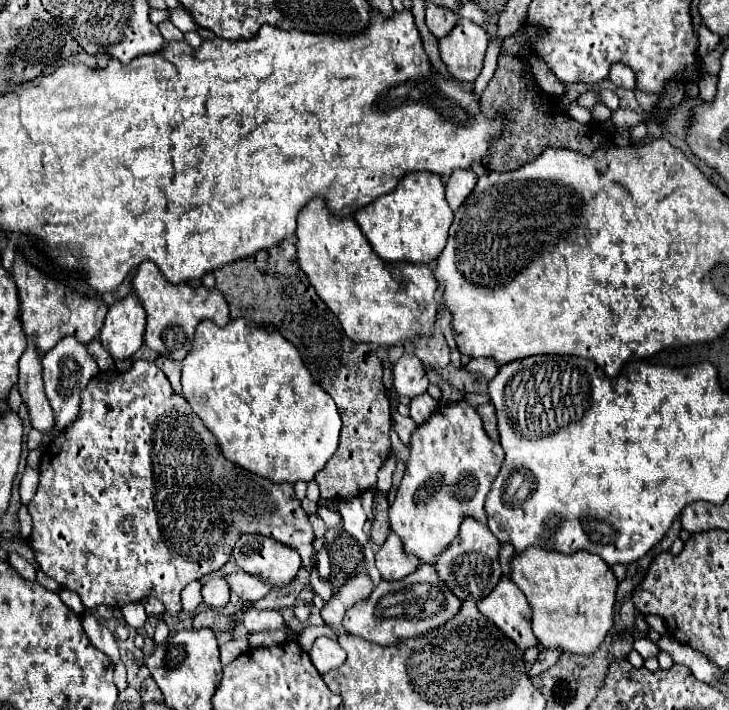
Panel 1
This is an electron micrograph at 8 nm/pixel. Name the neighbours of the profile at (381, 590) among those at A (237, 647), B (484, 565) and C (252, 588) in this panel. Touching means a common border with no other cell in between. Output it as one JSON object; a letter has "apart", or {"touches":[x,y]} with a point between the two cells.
{"A":"apart","B":{"touches":[444,583]},"C":"apart"}

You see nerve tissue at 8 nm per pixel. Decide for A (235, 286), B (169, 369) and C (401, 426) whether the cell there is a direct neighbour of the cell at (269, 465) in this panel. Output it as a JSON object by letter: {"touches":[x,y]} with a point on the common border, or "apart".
{"A":{"touches":[312,378]},"B":{"touches":[180,377]},"C":"apart"}

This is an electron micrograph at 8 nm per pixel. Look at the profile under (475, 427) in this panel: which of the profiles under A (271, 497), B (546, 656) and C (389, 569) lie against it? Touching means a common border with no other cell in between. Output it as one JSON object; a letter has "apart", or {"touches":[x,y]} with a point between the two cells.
{"A":"apart","B":"apart","C":{"touches":[404,547]}}

